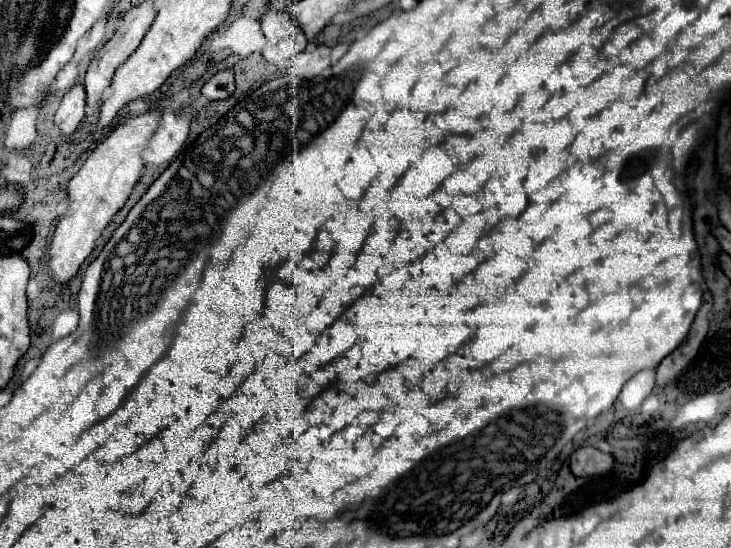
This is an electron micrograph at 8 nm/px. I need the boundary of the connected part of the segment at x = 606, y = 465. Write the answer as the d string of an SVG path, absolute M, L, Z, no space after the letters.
M580 447L570 455L570 469L576 477L600 475L614 467L614 459L608 453L602 453L594 447Z

